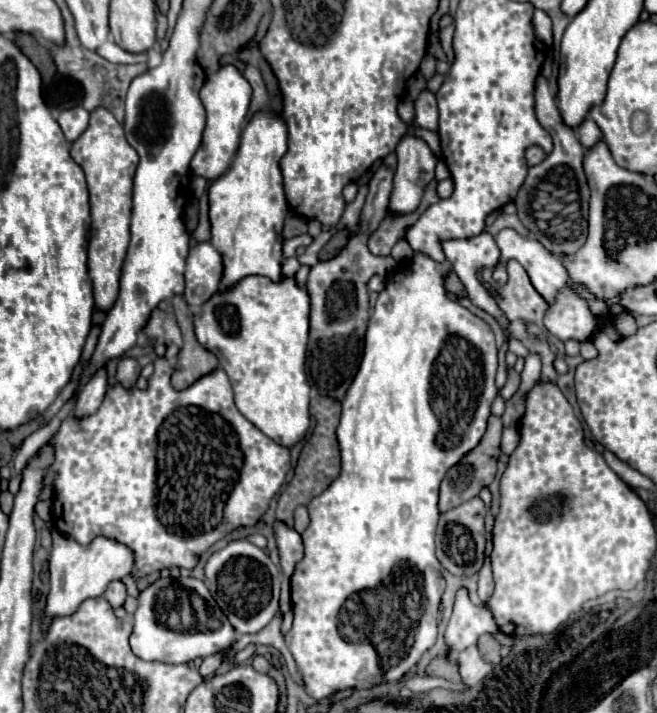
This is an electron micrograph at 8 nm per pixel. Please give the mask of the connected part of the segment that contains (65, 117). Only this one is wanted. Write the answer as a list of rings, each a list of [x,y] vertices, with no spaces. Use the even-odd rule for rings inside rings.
[[[72,107],[60,113],[58,125],[62,127],[68,141],[76,141],[80,137],[80,133],[88,127],[88,117],[90,113],[84,107]]]

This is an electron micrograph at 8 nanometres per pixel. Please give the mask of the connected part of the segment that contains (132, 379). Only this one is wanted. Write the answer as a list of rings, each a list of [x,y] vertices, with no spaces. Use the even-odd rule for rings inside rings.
[[[122,357],[122,359],[118,361],[116,379],[118,379],[120,385],[124,385],[124,387],[128,387],[128,389],[134,387],[138,375],[140,375],[140,365],[138,365],[138,361],[136,361],[134,357]]]

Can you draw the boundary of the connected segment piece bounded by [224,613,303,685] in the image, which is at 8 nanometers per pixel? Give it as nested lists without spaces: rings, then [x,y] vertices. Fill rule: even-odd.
[[[277,613],[273,620],[258,633],[245,634],[239,637],[237,642],[232,646],[230,653],[226,656],[224,662],[234,657],[238,651],[241,651],[250,643],[270,645],[277,648],[281,652],[293,680],[299,685],[303,685],[302,678],[296,667],[296,663],[286,646],[284,635],[281,631],[281,623],[282,615]]]

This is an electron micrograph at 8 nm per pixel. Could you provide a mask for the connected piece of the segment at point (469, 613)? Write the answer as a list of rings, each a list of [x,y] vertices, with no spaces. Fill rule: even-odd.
[[[460,587],[456,591],[456,603],[452,617],[446,627],[446,647],[450,653],[460,653],[470,645],[476,645],[478,637],[484,633],[496,633],[496,621],[488,607],[472,605],[468,599],[468,589]]]

